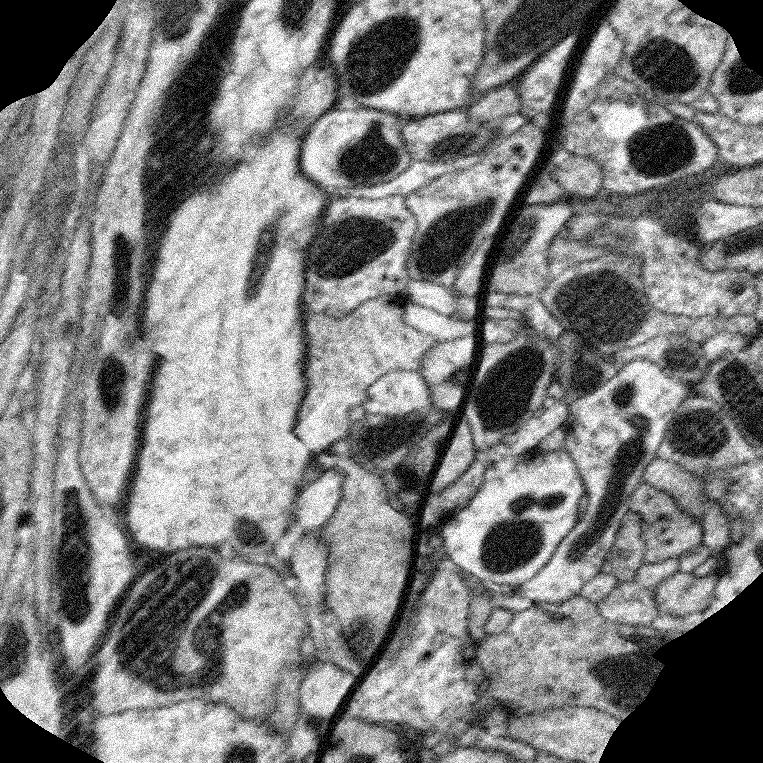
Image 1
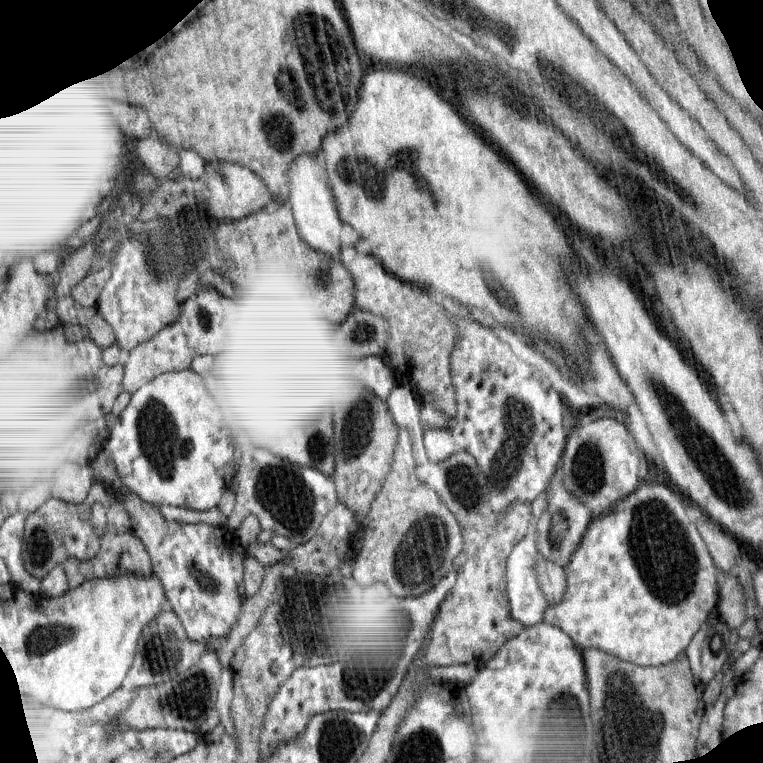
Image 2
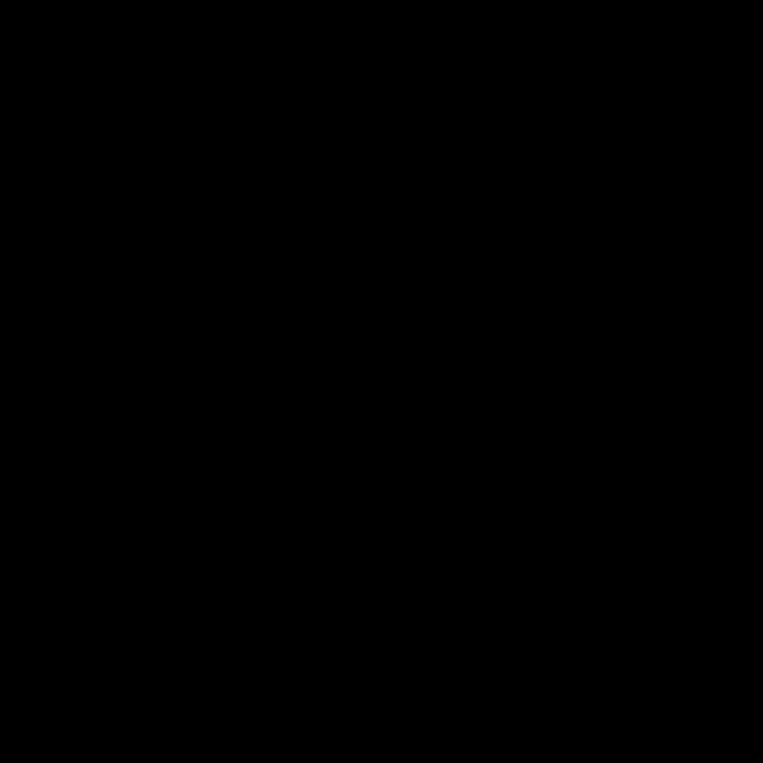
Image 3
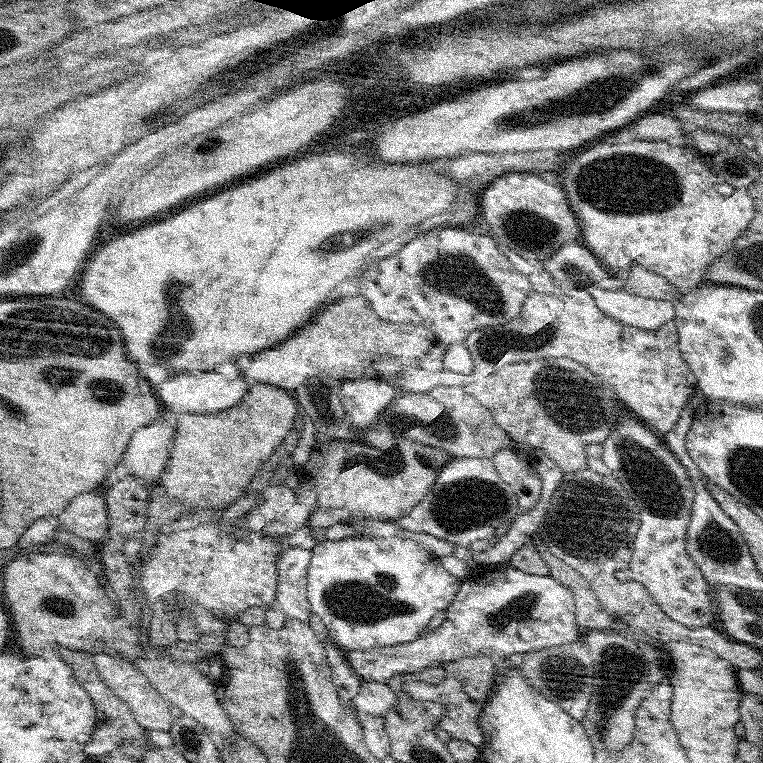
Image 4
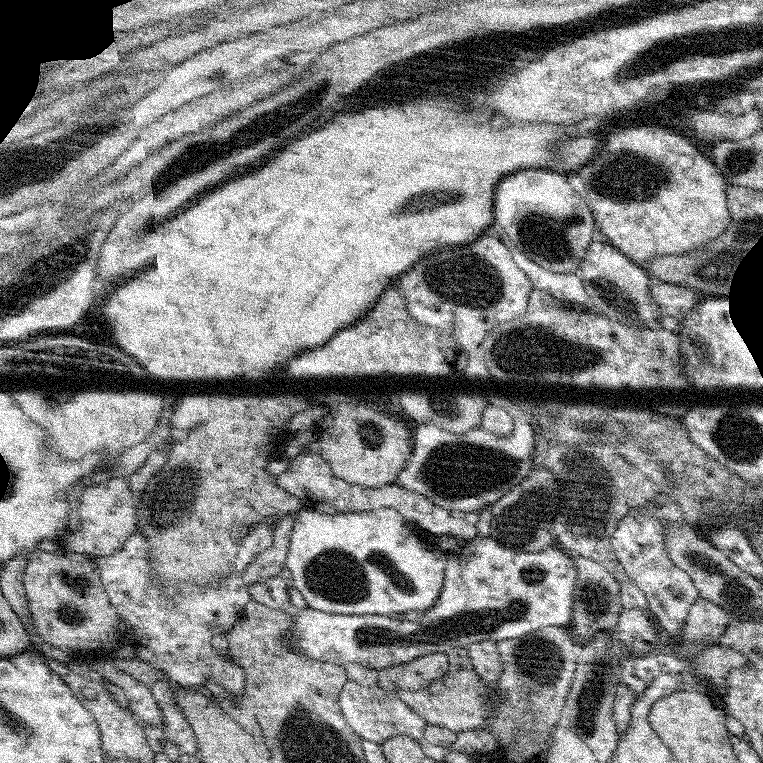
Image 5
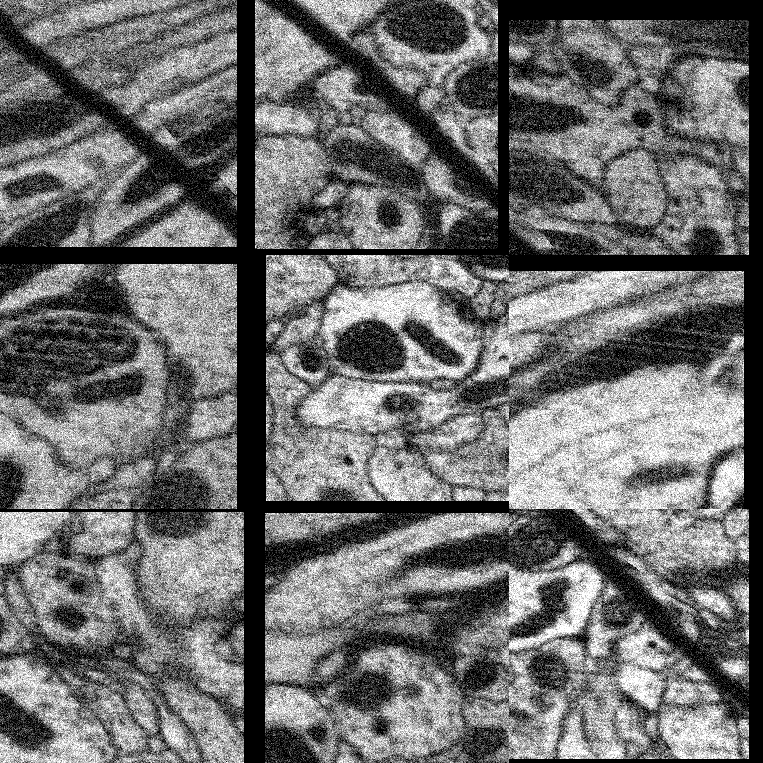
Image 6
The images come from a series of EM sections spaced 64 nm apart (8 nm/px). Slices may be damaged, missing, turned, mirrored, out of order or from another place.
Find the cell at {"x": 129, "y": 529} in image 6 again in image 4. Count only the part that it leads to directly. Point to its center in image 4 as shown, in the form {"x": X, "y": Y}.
{"x": 87, "y": 518}

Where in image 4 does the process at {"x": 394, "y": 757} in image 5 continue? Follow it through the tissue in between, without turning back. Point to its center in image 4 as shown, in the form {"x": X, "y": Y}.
{"x": 411, "y": 724}

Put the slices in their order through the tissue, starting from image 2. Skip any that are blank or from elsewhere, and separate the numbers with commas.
2, 4, 1, 5, 6

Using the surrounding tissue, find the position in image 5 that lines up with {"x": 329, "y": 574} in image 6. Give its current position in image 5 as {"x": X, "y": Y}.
{"x": 587, "y": 60}

